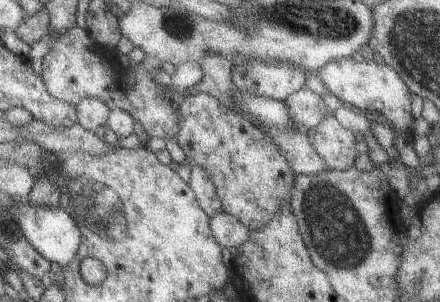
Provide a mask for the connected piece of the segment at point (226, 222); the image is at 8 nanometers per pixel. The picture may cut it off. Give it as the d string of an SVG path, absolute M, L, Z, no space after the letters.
M219 212L213 217L209 216L209 227L211 227L215 241L222 248L232 249L233 252L239 249L251 235L251 229L247 229L233 215L225 212Z

